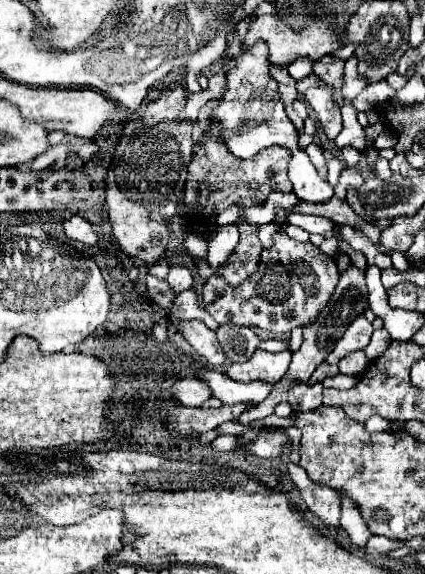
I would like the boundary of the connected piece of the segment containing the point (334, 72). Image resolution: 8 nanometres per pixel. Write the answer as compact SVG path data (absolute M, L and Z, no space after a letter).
M323 56L313 64L313 74L319 76L325 84L329 84L333 88L341 88L343 86L343 68L345 68L343 58Z

